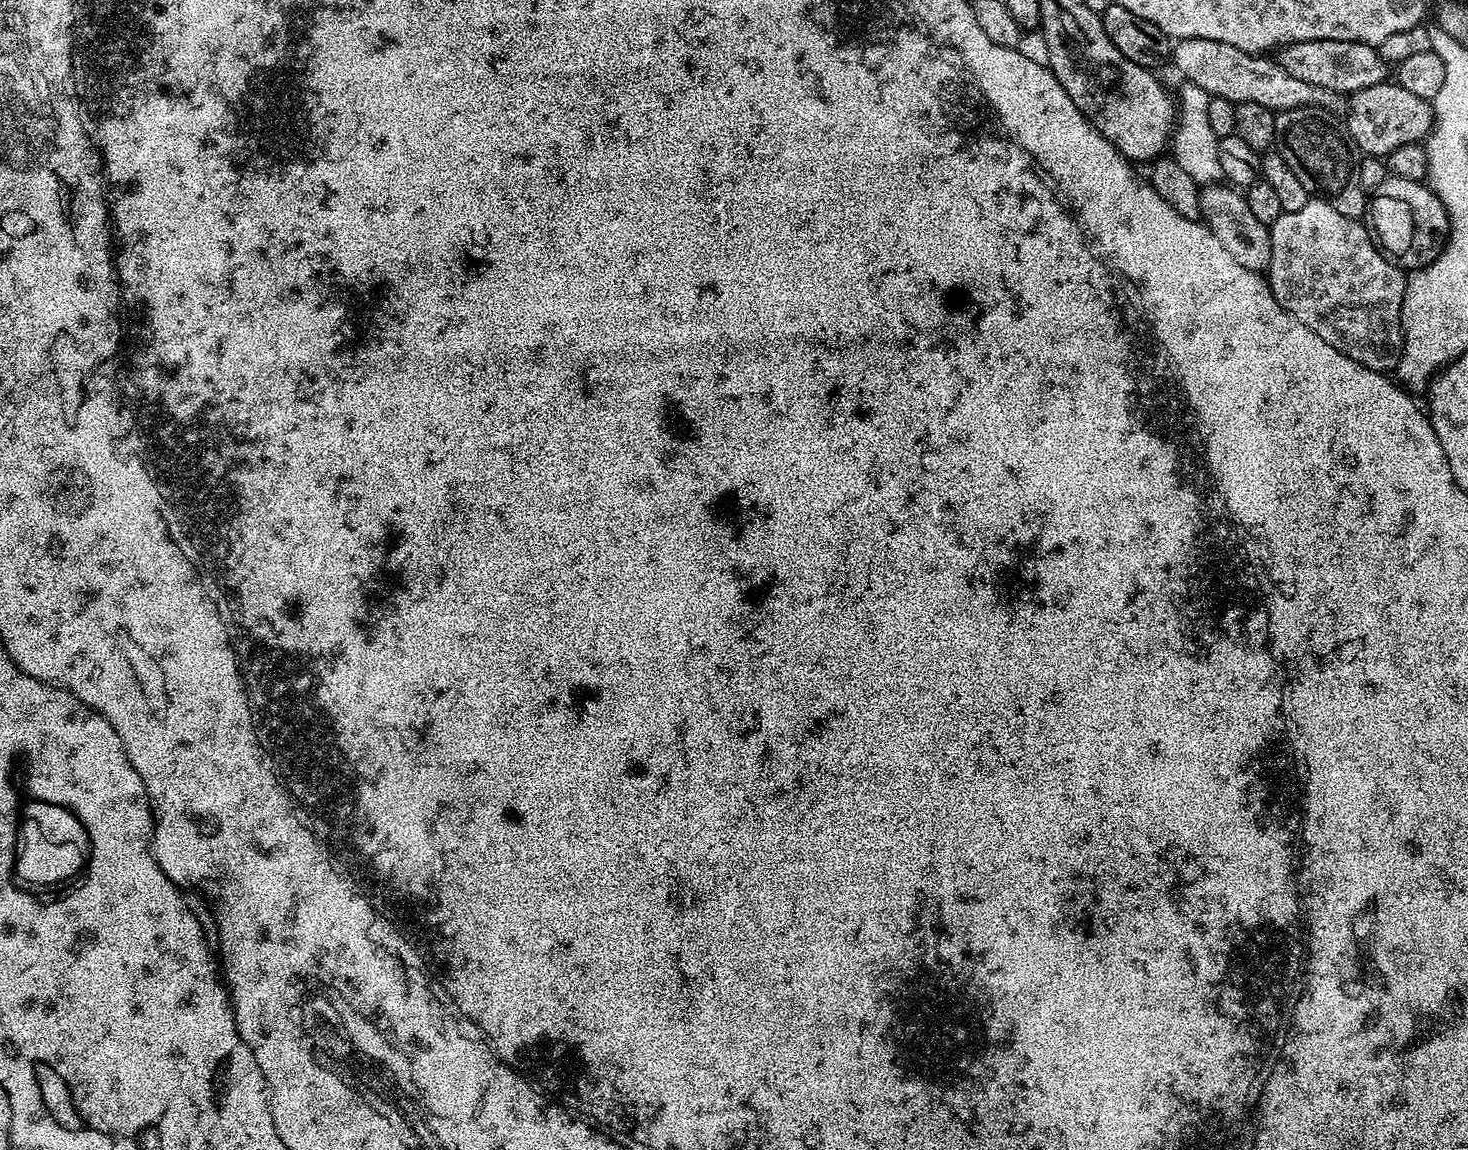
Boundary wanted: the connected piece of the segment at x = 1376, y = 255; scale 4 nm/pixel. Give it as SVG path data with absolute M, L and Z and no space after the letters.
M1312 198L1309 199L1306 206L1302 206L1302 210L1281 212L1280 217L1271 224L1270 231L1272 245L1270 246L1270 266L1266 273L1266 279L1277 302L1294 318L1298 318L1298 322L1302 322L1302 326L1310 326L1310 330L1314 330L1314 334L1318 334L1318 338L1322 338L1322 342L1330 342L1330 346L1334 346L1334 350L1354 358L1354 362L1358 362L1370 370L1385 374L1391 373L1400 360L1400 351L1404 345L1404 331L1400 329L1400 311L1402 310L1406 276L1401 269L1395 268L1390 262L1386 262L1386 258L1382 258L1367 227L1359 219L1346 214L1338 214L1338 210L1334 210L1334 206L1330 206L1322 198Z

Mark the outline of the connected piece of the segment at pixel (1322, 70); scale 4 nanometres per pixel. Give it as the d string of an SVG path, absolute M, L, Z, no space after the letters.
M1315 40L1289 44L1279 49L1278 63L1294 74L1294 78L1302 78L1302 82L1341 94L1351 94L1375 84L1383 84L1389 79L1390 68L1384 65L1383 58L1376 52L1379 51L1373 45L1353 40Z

